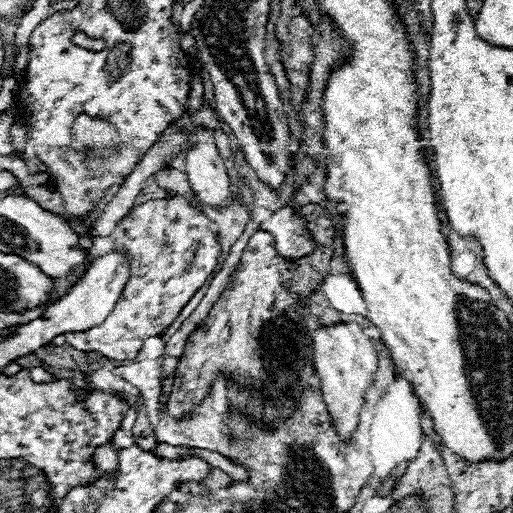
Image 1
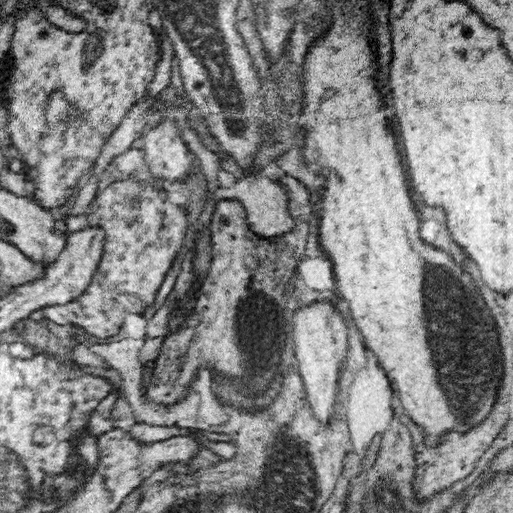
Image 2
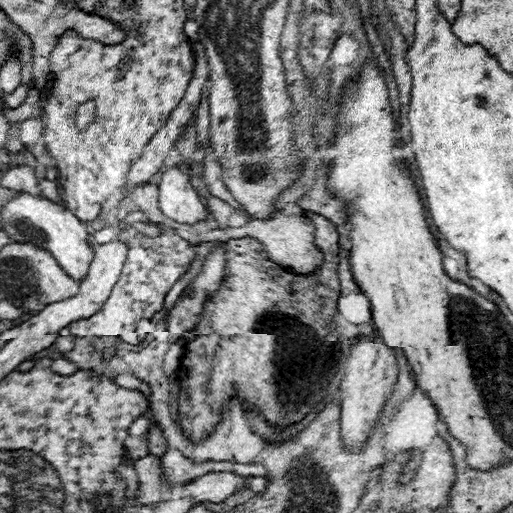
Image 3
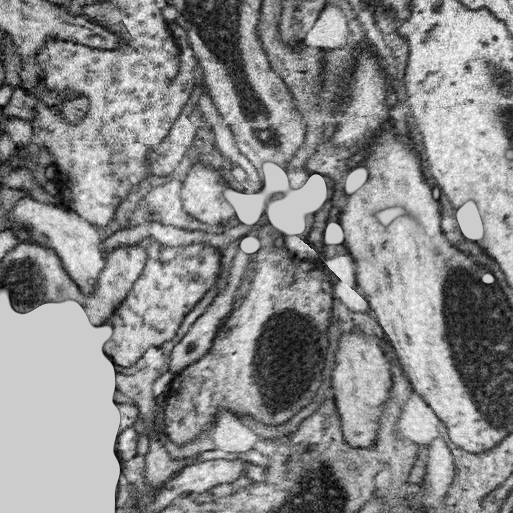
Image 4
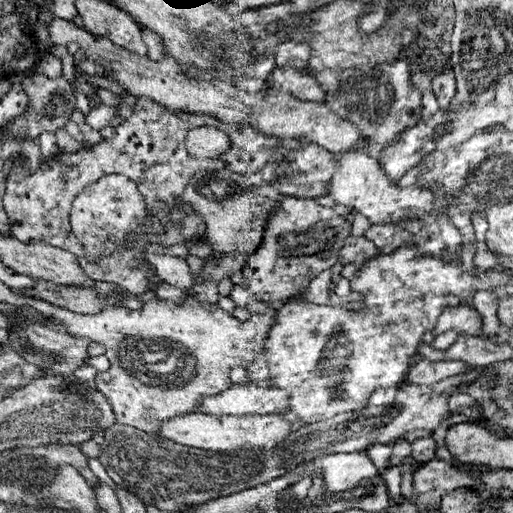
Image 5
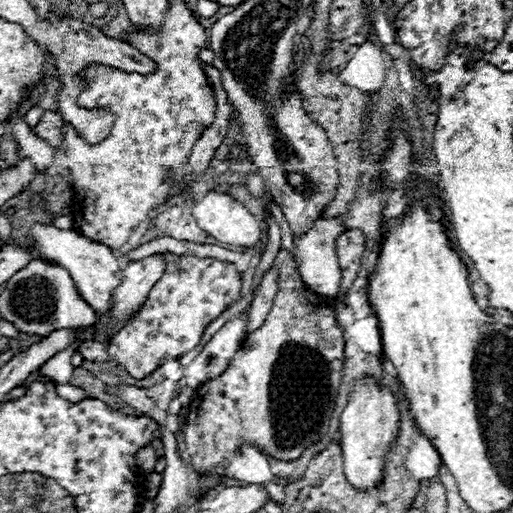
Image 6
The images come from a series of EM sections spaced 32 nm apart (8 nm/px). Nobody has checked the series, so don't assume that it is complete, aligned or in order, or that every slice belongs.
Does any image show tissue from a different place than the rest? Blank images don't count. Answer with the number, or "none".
5

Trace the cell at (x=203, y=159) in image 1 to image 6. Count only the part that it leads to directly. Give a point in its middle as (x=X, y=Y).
(x=225, y=219)

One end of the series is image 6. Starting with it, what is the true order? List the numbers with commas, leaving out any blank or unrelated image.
6, 4, 3, 2, 1

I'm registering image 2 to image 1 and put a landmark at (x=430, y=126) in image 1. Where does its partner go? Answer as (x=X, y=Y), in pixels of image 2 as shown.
(x=395, y=91)

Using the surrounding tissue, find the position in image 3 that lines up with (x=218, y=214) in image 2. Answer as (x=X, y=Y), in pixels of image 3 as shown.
(x=227, y=248)

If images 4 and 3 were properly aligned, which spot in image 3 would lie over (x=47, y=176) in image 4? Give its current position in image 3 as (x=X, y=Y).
(x=48, y=176)

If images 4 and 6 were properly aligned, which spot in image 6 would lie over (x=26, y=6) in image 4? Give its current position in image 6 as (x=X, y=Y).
(x=63, y=25)

